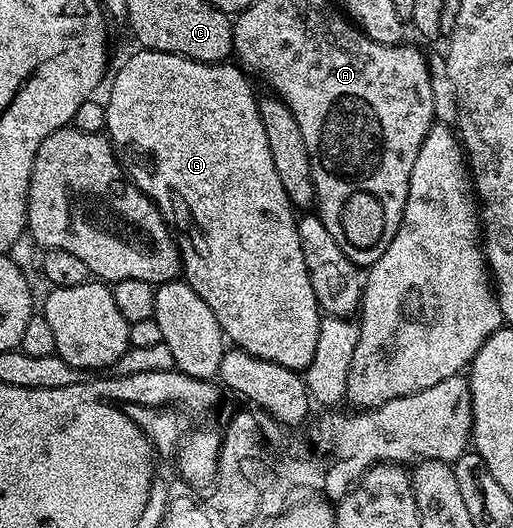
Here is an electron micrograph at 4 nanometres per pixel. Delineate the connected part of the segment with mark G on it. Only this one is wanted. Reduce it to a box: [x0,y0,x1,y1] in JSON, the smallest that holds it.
[105,49,323,372]

